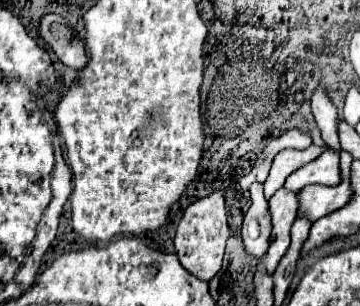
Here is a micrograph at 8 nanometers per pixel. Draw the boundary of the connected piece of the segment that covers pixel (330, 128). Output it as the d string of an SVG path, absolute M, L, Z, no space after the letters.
M318 87L312 95L312 115L316 119L316 125L322 133L322 139L326 143L326 147L336 149L340 153L342 149L340 149L340 141L338 141L338 121L340 121L338 109L328 99L328 95L322 87Z

